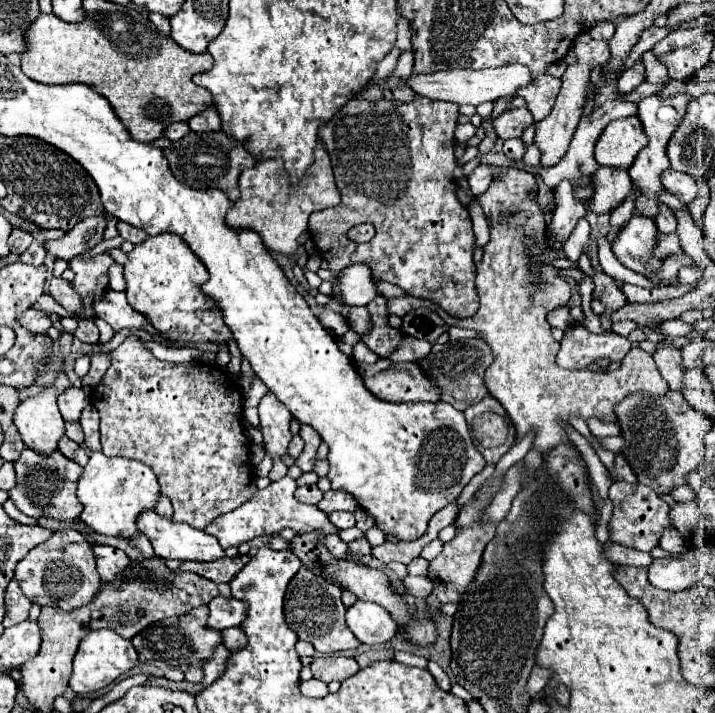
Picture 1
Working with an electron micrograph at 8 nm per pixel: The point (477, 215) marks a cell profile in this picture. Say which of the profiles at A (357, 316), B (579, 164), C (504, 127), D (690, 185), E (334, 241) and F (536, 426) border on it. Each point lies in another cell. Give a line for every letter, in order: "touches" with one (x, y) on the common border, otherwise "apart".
A: apart
B: apart
C: apart
D: apart
E: touches (471, 226)
F: touches (486, 221)

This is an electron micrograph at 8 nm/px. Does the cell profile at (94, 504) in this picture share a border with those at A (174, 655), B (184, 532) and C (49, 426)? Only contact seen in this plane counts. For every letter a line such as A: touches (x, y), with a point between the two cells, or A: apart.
A: apart
B: touches (138, 515)
C: apart

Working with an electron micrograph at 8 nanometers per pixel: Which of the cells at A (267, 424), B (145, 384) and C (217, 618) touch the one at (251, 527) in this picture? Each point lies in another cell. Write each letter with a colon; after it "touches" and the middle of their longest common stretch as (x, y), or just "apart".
A: touches (279, 478)
B: touches (230, 509)
C: apart

